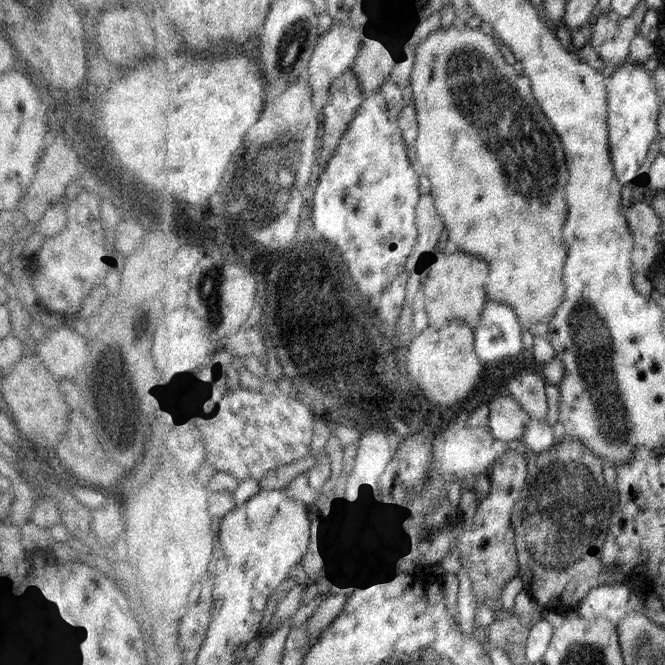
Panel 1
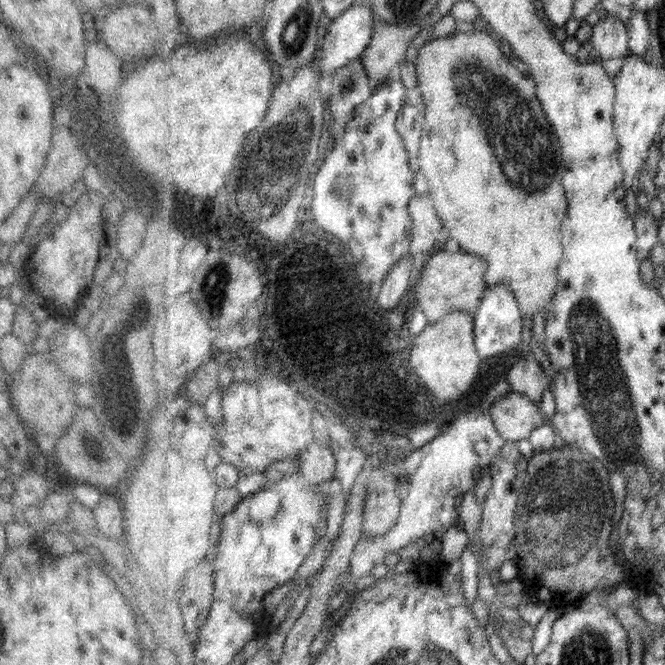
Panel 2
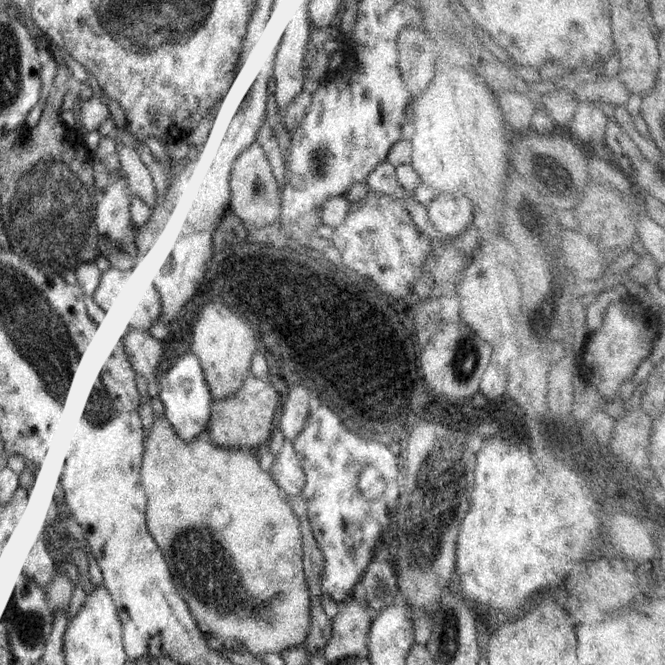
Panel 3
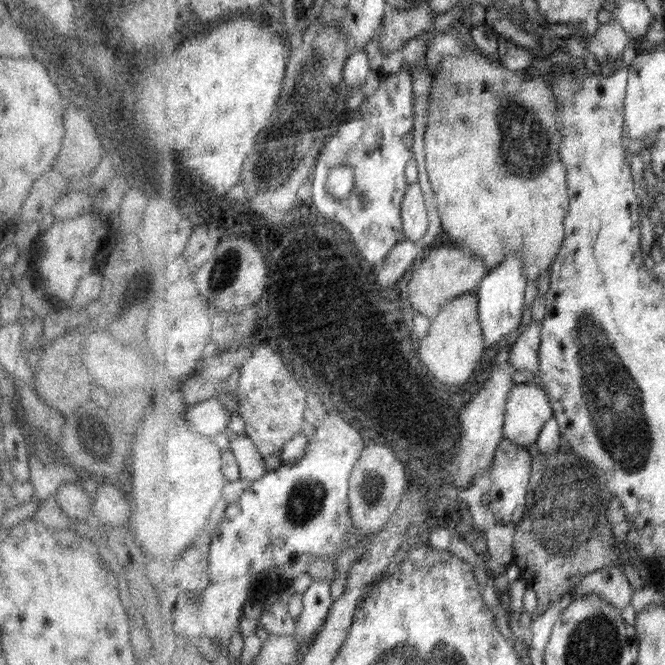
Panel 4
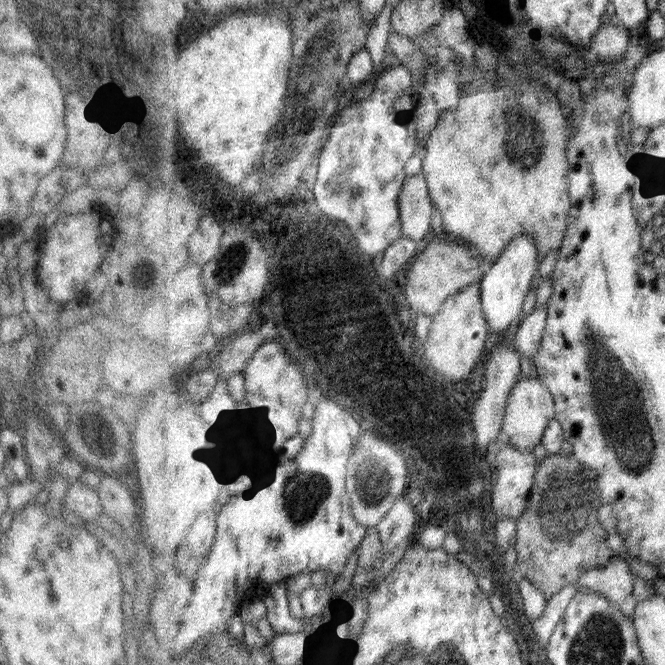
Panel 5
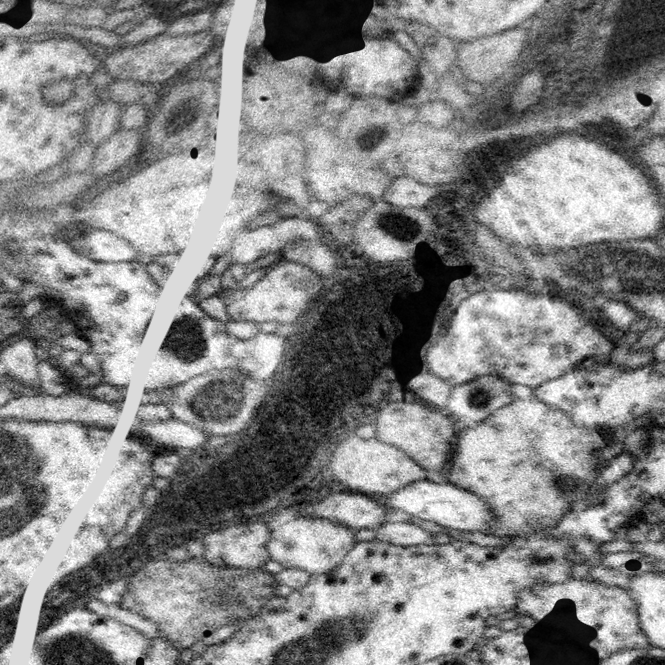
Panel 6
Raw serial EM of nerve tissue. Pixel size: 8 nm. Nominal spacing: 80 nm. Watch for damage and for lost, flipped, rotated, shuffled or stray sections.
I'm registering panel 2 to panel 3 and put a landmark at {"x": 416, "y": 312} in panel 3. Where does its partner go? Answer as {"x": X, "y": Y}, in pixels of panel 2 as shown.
{"x": 253, "y": 337}

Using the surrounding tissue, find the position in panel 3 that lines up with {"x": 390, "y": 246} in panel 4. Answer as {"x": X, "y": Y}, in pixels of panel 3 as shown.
{"x": 309, "y": 435}

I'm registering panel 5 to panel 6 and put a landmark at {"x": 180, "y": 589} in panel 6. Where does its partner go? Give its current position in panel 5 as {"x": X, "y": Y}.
{"x": 549, "y": 542}

